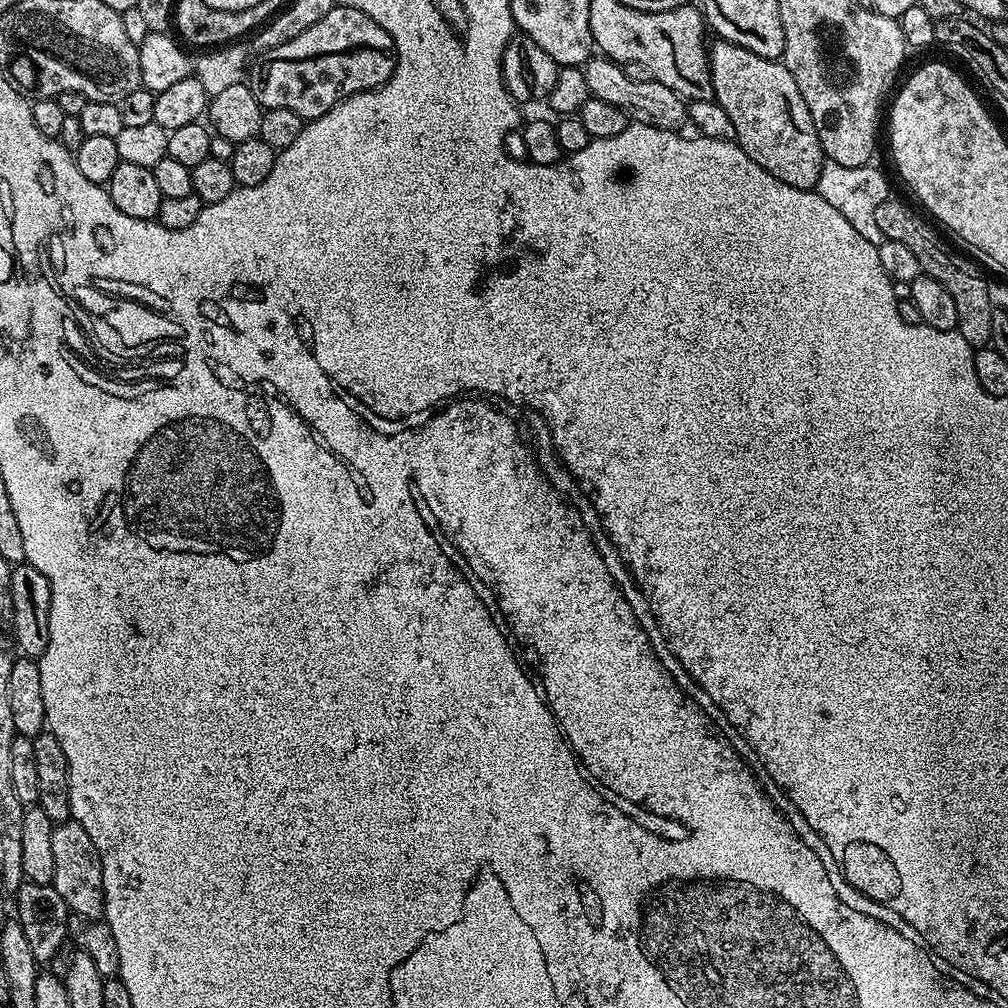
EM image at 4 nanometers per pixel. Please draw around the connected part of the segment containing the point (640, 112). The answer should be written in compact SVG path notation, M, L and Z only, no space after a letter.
M600 54L593 55L592 59L583 65L583 70L586 74L589 97L602 102L610 102L612 106L618 106L628 115L629 121L671 132L685 127L688 118L686 101L683 96L670 90L670 86L662 86L662 82L654 79L646 82L634 82L630 78L626 78L623 67L617 61L609 60Z

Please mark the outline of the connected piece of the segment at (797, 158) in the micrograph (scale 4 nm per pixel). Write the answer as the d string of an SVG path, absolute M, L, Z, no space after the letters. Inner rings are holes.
M717 39L708 49L708 65L712 71L712 95L726 110L730 122L734 122L735 143L740 145L747 156L754 158L762 170L774 174L786 186L815 189L826 163L822 146L818 142L818 130L814 126L814 118L810 118L810 110L806 98L802 98L802 90L798 90L798 82L794 82L794 74L780 60L762 58L742 46L729 40Z

